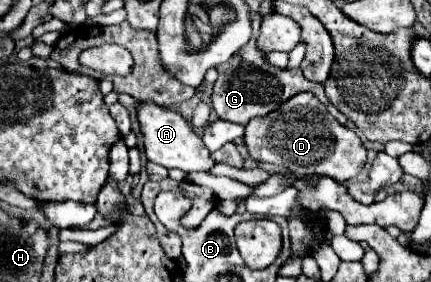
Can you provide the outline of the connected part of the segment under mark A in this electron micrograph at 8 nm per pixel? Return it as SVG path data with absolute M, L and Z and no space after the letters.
M138 101L136 113L138 113L140 131L144 137L144 153L146 153L148 161L158 163L166 169L176 167L176 169L182 169L184 173L208 171L214 165L200 135L192 131L192 127L186 123L186 119L180 113L160 107L160 105L154 105L154 103L140 103L140 101Z

